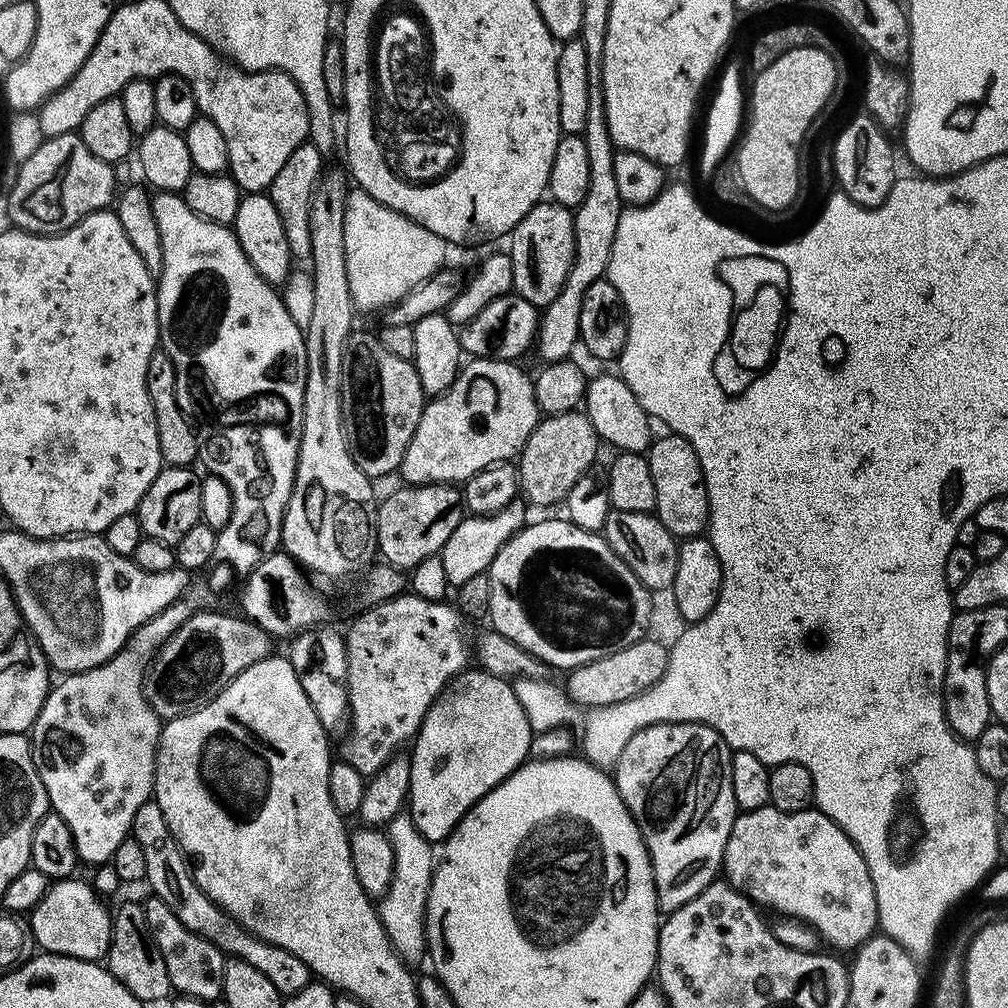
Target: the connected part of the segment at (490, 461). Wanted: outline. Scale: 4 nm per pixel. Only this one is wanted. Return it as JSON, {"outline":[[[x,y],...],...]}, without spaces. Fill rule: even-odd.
{"outline":[[[469,359],[457,371],[456,381],[448,387],[448,391],[433,395],[425,403],[412,441],[409,442],[404,460],[399,467],[409,485],[455,485],[457,482],[469,480],[474,474],[491,468],[494,464],[503,464],[519,457],[524,443],[540,423],[542,413],[534,398],[533,377],[519,372],[515,367],[517,365],[511,360]]]}

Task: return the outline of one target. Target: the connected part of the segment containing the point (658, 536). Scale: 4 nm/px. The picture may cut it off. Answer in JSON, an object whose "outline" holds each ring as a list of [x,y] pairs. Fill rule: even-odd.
{"outline":[[[612,510],[605,518],[602,529],[602,535],[608,540],[611,550],[614,550],[630,566],[633,574],[649,590],[671,589],[678,570],[680,544],[672,537],[673,529],[663,519],[661,520],[652,512]]]}

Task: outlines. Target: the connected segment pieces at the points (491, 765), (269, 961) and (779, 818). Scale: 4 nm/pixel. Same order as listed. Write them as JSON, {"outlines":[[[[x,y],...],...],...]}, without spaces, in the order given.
{"outlines":[[[[468,668],[460,673],[457,690],[452,688],[441,693],[424,716],[412,742],[408,813],[418,830],[433,844],[446,840],[469,809],[529,757],[534,728],[513,688],[514,684],[486,669],[475,669]]],[[[149,798],[142,802],[142,806],[138,806],[138,814],[134,814],[130,834],[146,853],[146,884],[152,887],[151,895],[162,898],[162,902],[166,902],[166,906],[170,906],[170,910],[178,914],[178,922],[182,922],[182,926],[218,946],[225,957],[250,962],[250,966],[262,970],[262,974],[266,974],[266,978],[274,982],[274,990],[278,990],[285,998],[302,990],[313,979],[312,972],[306,962],[298,958],[298,954],[290,954],[290,950],[282,950],[282,946],[274,946],[260,936],[255,936],[249,928],[243,928],[196,885],[196,877],[190,871],[189,861],[180,845],[172,839],[166,826],[166,818],[162,818],[162,810],[156,799]]],[[[771,806],[741,811],[726,842],[722,872],[728,883],[753,904],[773,908],[781,917],[799,920],[814,929],[823,943],[825,940],[836,948],[855,950],[877,931],[876,899],[870,870],[852,839],[825,812],[815,807],[801,812],[783,812]]]]}

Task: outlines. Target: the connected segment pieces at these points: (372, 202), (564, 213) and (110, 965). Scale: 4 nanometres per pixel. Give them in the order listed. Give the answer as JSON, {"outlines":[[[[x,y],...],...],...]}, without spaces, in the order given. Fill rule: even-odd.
{"outlines":[[[[353,187],[349,191],[344,213],[347,282],[359,311],[382,310],[399,303],[443,267],[447,241],[400,212],[390,210],[387,204],[377,202],[367,189]]],[[[541,202],[534,205],[510,233],[513,268],[511,291],[539,310],[547,308],[554,298],[558,298],[570,274],[576,257],[575,221],[573,209],[555,202]]],[[[128,900],[120,909],[115,909],[106,967],[110,975],[118,978],[118,982],[122,982],[122,986],[145,1005],[152,1006],[155,1000],[167,1001],[173,995],[170,970],[166,970],[162,950],[158,950],[158,942],[154,942],[154,934],[150,934],[143,903]]]]}

